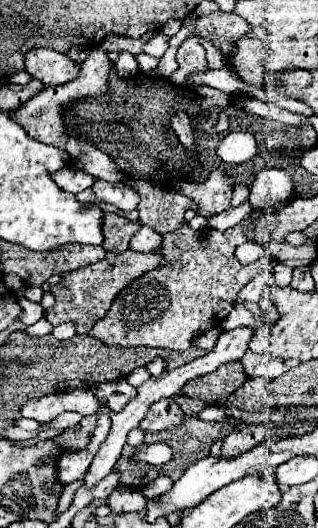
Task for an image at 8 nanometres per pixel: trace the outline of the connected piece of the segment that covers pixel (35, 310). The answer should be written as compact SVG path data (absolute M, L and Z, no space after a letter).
M19 296L19 306L21 306L21 316L19 316L19 320L21 320L25 326L31 326L31 324L35 324L37 320L43 318L43 308L41 308L41 304L35 304L35 302Z

